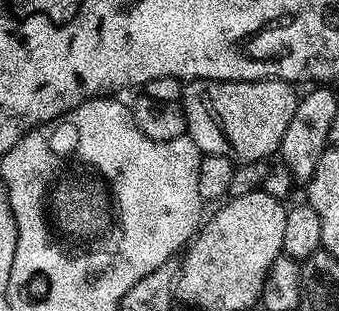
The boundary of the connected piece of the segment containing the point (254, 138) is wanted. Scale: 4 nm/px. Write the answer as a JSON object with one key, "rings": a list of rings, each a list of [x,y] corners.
{"rings":[[[194,78],[184,83],[181,91],[181,107],[185,109],[187,137],[200,148],[202,155],[227,156],[235,164],[269,160],[281,149],[283,132],[295,116],[299,94],[290,83],[270,78],[263,82],[220,82],[210,78]]]}

